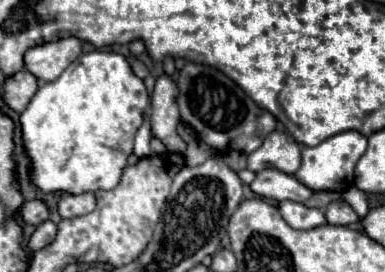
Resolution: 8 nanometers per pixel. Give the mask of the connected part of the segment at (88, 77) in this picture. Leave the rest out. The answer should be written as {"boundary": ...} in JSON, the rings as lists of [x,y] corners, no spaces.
{"boundary":[[[93,50],[81,54],[67,70],[49,84],[41,84],[29,106],[23,110],[21,134],[25,150],[33,162],[33,184],[43,192],[95,192],[113,190],[127,166],[127,158],[133,154],[135,132],[143,124],[145,110],[149,108],[149,92],[139,76],[133,74],[127,58],[117,52]]]}

